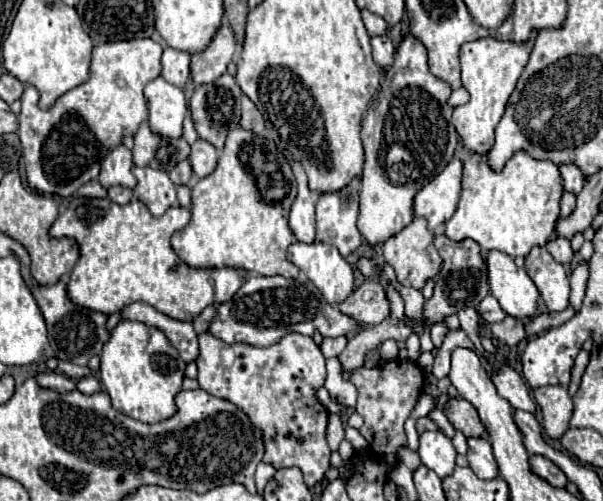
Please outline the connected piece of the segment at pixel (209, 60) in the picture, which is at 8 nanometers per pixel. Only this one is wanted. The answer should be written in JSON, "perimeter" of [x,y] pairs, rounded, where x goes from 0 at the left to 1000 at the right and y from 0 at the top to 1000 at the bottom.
{"perimeter":[[[370,48],[357,80],[330,108],[317,112],[317,160],[323,172],[350,168],[376,144],[376,128],[390,108],[393,80],[376,48]]]}

